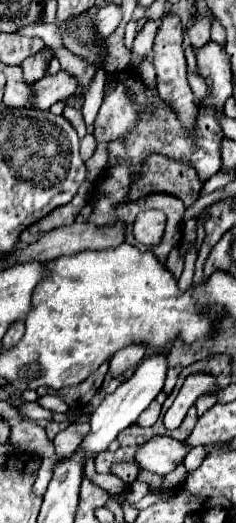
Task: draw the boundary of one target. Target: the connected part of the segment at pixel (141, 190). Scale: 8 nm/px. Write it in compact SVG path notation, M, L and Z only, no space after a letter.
M155 154L149 156L149 160L143 164L143 174L133 180L127 197L128 200L135 201L147 194L161 192L177 196L183 200L185 208L189 208L199 198L201 188L203 182L191 166Z

